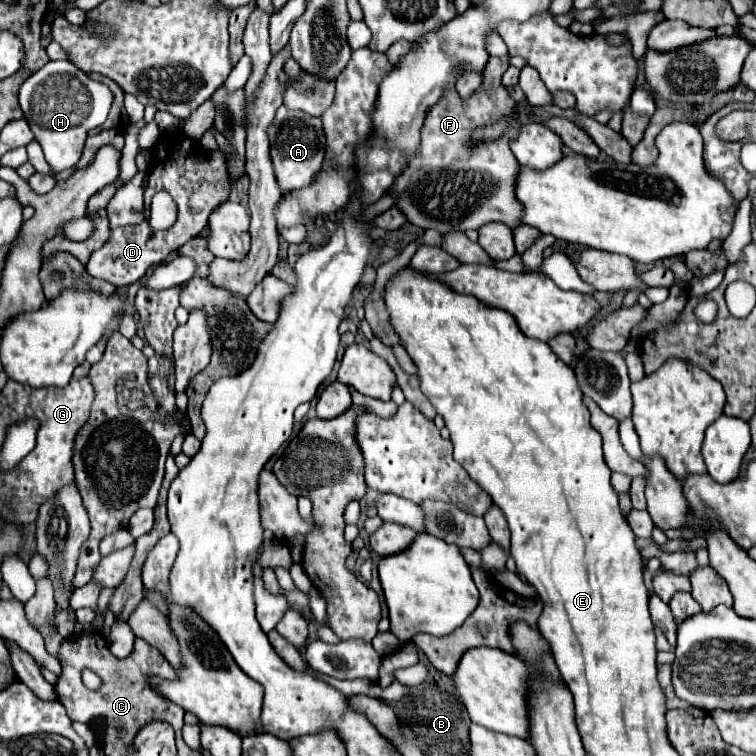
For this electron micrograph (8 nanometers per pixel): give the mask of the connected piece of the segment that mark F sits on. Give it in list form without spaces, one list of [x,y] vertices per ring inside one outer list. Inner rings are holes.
[[[504,87],[488,91],[476,89],[468,99],[460,99],[456,91],[446,91],[442,95],[426,117],[418,155],[410,159],[406,171],[392,185],[392,193],[398,199],[396,205],[412,225],[420,229],[436,229],[440,233],[478,229],[492,221],[520,225],[522,205],[514,197],[518,161],[508,147],[508,139],[516,135],[518,125],[492,143],[472,145],[468,141],[476,127],[508,117],[514,107],[516,101],[510,99]]]

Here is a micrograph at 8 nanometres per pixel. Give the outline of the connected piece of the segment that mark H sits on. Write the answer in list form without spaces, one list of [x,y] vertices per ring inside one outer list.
[[[48,61],[22,83],[18,99],[36,141],[44,149],[52,175],[58,175],[78,163],[88,131],[106,121],[112,105],[112,91],[104,83],[92,81],[70,61]]]

